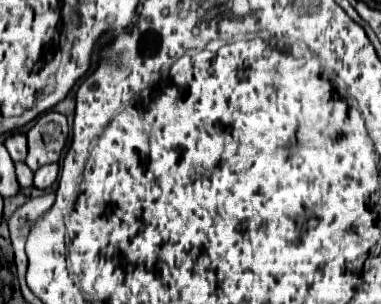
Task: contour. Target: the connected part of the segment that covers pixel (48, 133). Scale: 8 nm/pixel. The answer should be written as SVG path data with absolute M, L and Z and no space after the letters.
M46 112L42 114L36 124L28 130L28 158L26 164L32 172L36 172L40 166L58 162L60 154L68 140L68 120L66 116L58 112Z

